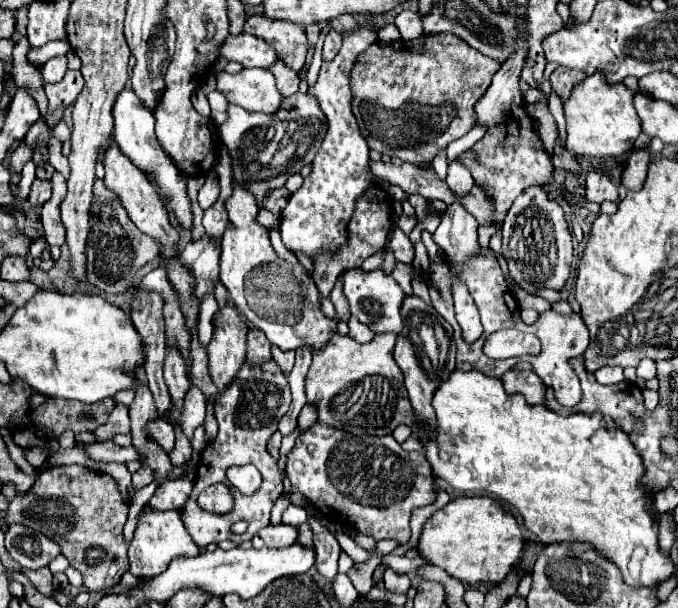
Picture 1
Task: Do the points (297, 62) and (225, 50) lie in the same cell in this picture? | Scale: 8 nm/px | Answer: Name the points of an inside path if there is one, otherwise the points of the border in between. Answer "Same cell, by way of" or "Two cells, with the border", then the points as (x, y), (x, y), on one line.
Two cells, with the border (243, 31), (249, 32), (250, 34), (256, 36), (256, 38), (260, 38), (260, 40), (267, 42), (275, 50), (277, 60)

